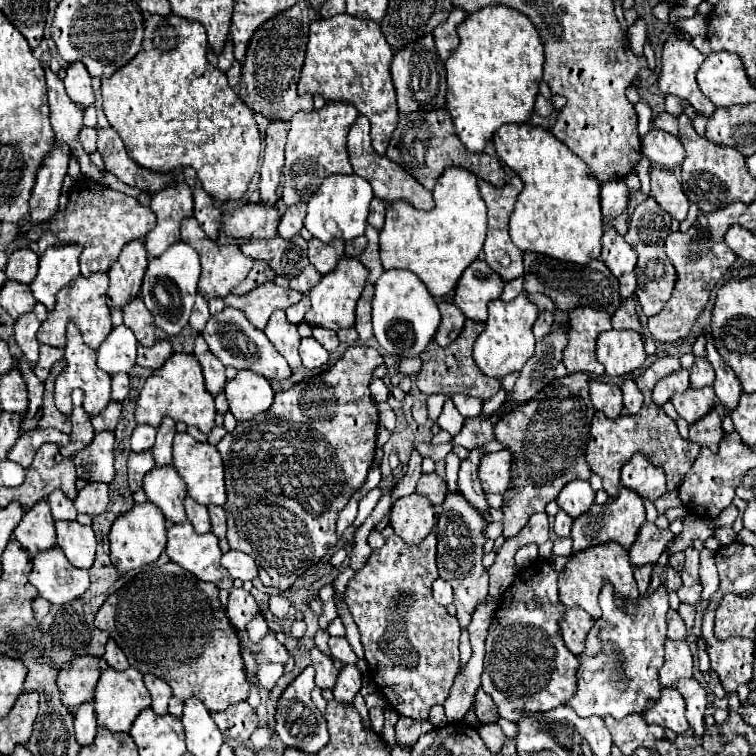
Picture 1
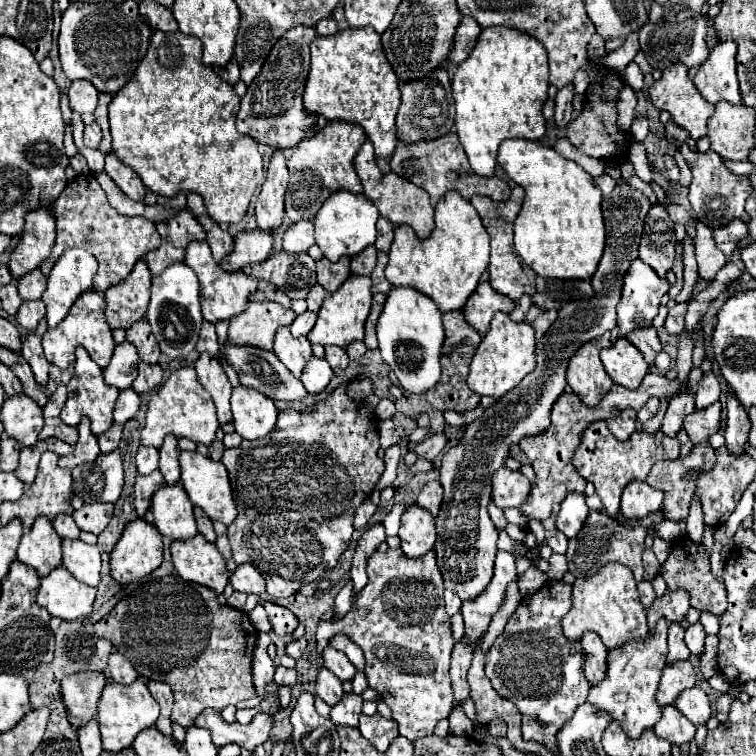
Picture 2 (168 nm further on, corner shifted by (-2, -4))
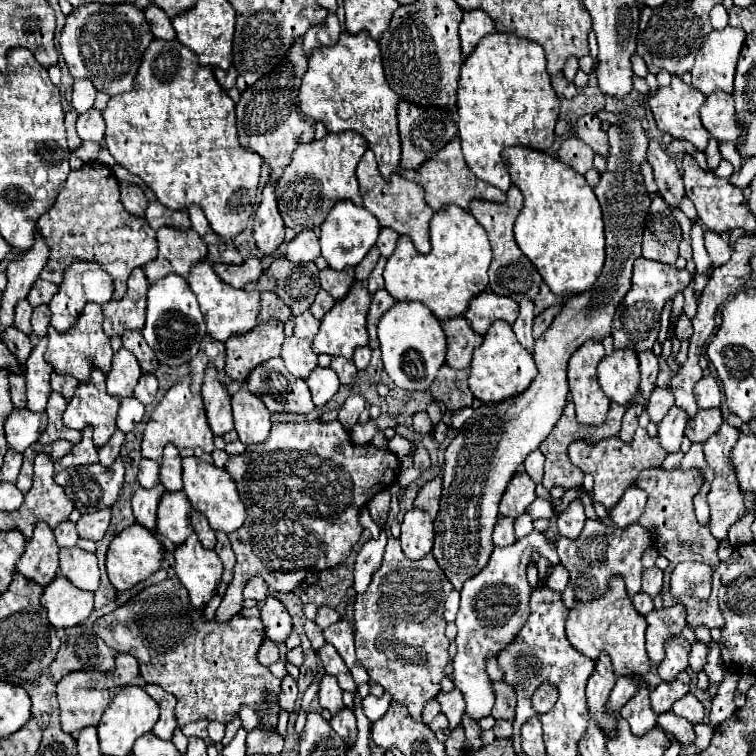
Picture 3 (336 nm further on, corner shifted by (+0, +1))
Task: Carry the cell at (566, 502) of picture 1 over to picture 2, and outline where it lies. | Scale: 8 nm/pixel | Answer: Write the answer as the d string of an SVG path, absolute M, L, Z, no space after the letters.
M571 493L565 497L565 501L561 503L561 511L557 515L557 529L563 531L569 539L575 537L579 533L579 529L583 527L585 519L587 519L587 503L585 503L585 493Z

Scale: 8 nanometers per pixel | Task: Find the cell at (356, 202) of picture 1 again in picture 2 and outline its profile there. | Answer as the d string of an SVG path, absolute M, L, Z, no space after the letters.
M335 191L321 211L317 211L313 225L315 225L315 241L323 255L329 261L337 261L341 255L357 255L367 245L375 243L375 223L379 219L379 211L373 201L365 199L363 195L353 195L351 191Z

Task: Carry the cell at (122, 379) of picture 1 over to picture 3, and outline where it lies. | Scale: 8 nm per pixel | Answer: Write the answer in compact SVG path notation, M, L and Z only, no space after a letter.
M133 396L121 398L121 408L119 408L119 414L117 414L117 428L123 434L133 432L135 426L143 420L143 414L145 414L145 406L139 400L135 400Z

